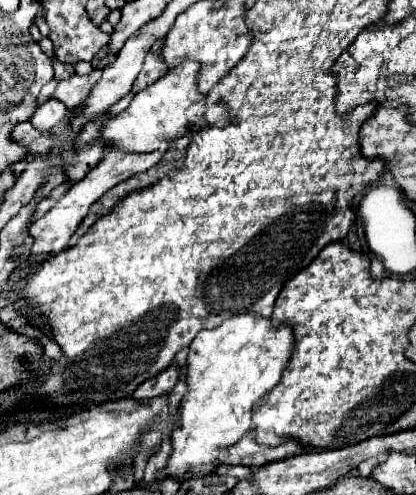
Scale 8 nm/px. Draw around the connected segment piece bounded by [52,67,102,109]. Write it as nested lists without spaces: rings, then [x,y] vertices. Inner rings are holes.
[[[92,69],[88,75],[72,75],[68,79],[62,79],[56,87],[56,91],[52,93],[54,99],[62,101],[68,109],[74,109],[78,107],[90,93],[90,89],[100,81],[100,75],[102,75],[102,69]]]

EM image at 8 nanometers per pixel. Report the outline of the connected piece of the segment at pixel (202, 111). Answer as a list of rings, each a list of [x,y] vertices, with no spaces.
[[[184,61],[180,67],[174,67],[172,71],[162,75],[156,83],[136,93],[130,107],[106,123],[106,127],[102,129],[102,141],[124,151],[146,153],[154,151],[158,147],[158,141],[174,141],[176,137],[182,137],[184,133],[194,129],[204,129],[210,125],[226,127],[232,115],[222,103],[206,103],[206,95],[196,89],[198,71],[198,63]]]

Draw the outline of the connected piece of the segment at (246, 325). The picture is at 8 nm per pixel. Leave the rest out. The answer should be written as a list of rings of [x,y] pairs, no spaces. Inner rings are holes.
[[[236,315],[218,325],[216,329],[206,329],[196,335],[190,343],[188,353],[188,391],[182,399],[182,419],[176,431],[172,433],[172,453],[166,465],[166,471],[160,477],[168,475],[174,479],[184,477],[204,477],[212,469],[218,467],[218,451],[222,447],[230,447],[250,429],[252,425],[252,407],[276,387],[280,381],[284,367],[288,367],[288,359],[294,351],[294,331],[290,325],[274,325],[270,317],[260,315]]]

